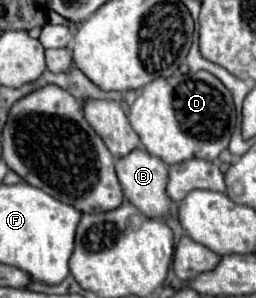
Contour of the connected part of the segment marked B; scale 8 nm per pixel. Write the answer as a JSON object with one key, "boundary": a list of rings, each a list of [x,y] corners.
{"boundary":[[[136,148],[130,154],[116,160],[116,174],[122,186],[124,198],[132,202],[136,208],[140,208],[140,212],[152,218],[166,218],[170,214],[172,202],[168,200],[168,194],[164,192],[164,180],[168,180],[168,172],[166,172],[166,164],[160,158],[150,156],[142,148]]]}

